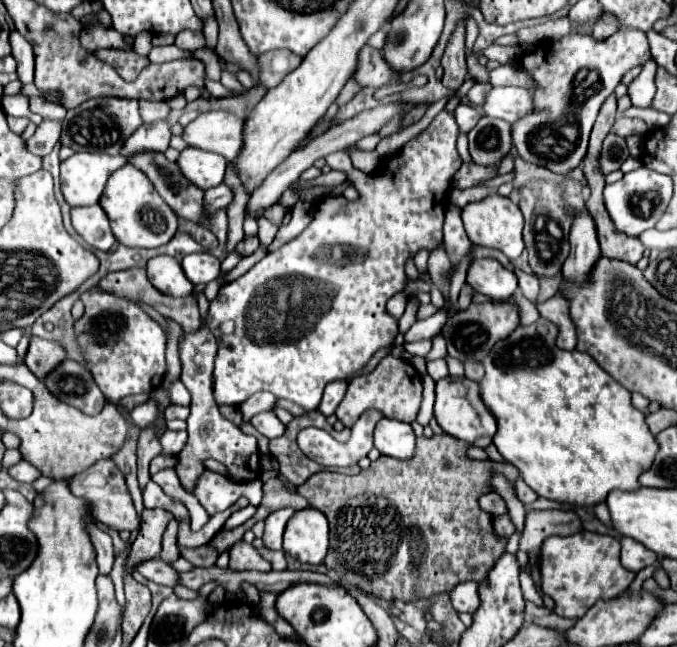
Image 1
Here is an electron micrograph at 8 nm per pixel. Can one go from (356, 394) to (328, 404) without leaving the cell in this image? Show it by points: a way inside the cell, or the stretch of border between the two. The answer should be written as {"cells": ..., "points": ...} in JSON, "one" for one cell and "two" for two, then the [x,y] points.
{"cells":"two","points":[[335,414],[337,406],[339,406],[339,404],[344,400],[348,385],[350,384],[349,379]]}

